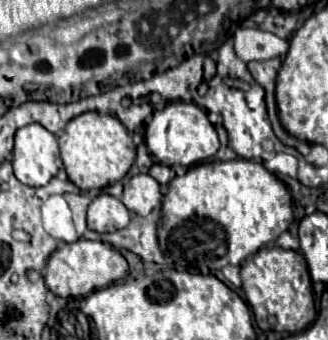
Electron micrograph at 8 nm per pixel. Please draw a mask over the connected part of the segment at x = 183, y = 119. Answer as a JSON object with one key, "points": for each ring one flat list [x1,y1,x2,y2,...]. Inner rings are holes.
{"points":[[167,103,161,111,155,111,151,121,147,123,145,143,149,153,165,165,193,165,217,153,219,137,211,121,207,119,207,111,195,103]]}

